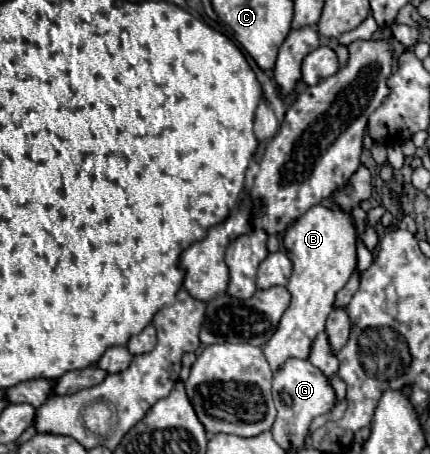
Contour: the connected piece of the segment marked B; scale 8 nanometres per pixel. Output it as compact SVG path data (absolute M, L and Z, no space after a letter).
M311 207L301 219L297 219L283 237L283 247L293 263L293 275L289 279L291 305L281 317L277 333L265 347L265 357L273 371L277 371L289 357L307 357L309 345L315 335L325 329L325 319L333 309L337 291L345 287L357 265L359 233L351 211L341 207Z

